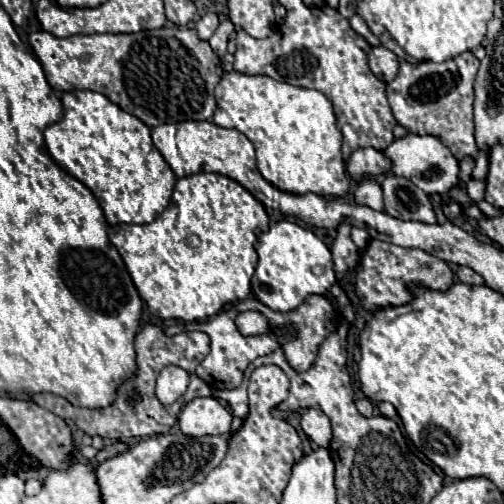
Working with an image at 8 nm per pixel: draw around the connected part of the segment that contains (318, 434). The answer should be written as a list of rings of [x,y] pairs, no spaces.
[[[307,409],[301,417],[301,429],[319,447],[329,447],[329,443],[331,443],[331,423],[329,423],[329,417],[323,411]]]

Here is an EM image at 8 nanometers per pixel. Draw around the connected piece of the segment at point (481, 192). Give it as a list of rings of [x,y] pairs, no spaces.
[[[471,178],[466,184],[466,192],[473,201],[481,201],[485,197],[485,183]]]

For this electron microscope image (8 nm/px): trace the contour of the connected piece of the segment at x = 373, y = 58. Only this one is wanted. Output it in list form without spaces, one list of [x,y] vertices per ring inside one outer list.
[[[373,47],[369,51],[369,67],[377,79],[389,83],[391,79],[395,79],[397,71],[399,71],[399,61],[393,51],[389,51],[385,47]]]

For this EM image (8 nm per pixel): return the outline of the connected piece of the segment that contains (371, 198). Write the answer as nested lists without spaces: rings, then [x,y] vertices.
[[[361,181],[355,191],[355,203],[363,203],[375,211],[383,211],[383,193],[375,181]]]

